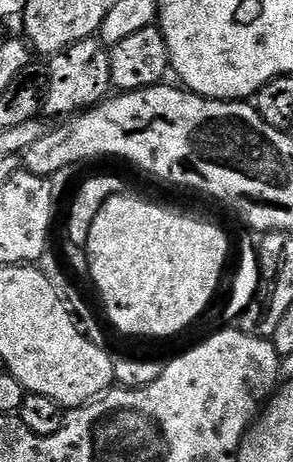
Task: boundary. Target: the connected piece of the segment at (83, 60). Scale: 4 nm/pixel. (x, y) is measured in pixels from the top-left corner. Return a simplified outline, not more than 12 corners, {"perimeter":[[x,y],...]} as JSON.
{"perimeter":[[110,46],[52,54],[43,113],[68,119],[110,96]]}

